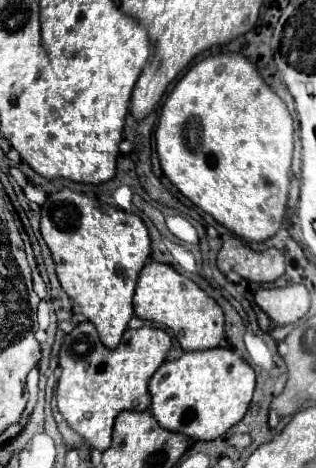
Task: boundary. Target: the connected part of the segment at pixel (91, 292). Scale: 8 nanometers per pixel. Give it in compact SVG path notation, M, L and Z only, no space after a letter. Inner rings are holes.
M62 188L56 194L48 194L42 206L40 232L56 262L56 274L62 288L72 298L72 302L80 308L80 312L96 326L102 344L106 348L116 348L124 330L128 328L130 318L134 316L132 298L134 298L134 286L138 274L144 268L146 260L150 258L150 236L146 224L138 214L112 208L100 202L98 198L88 198L86 194L74 192L70 188Z

